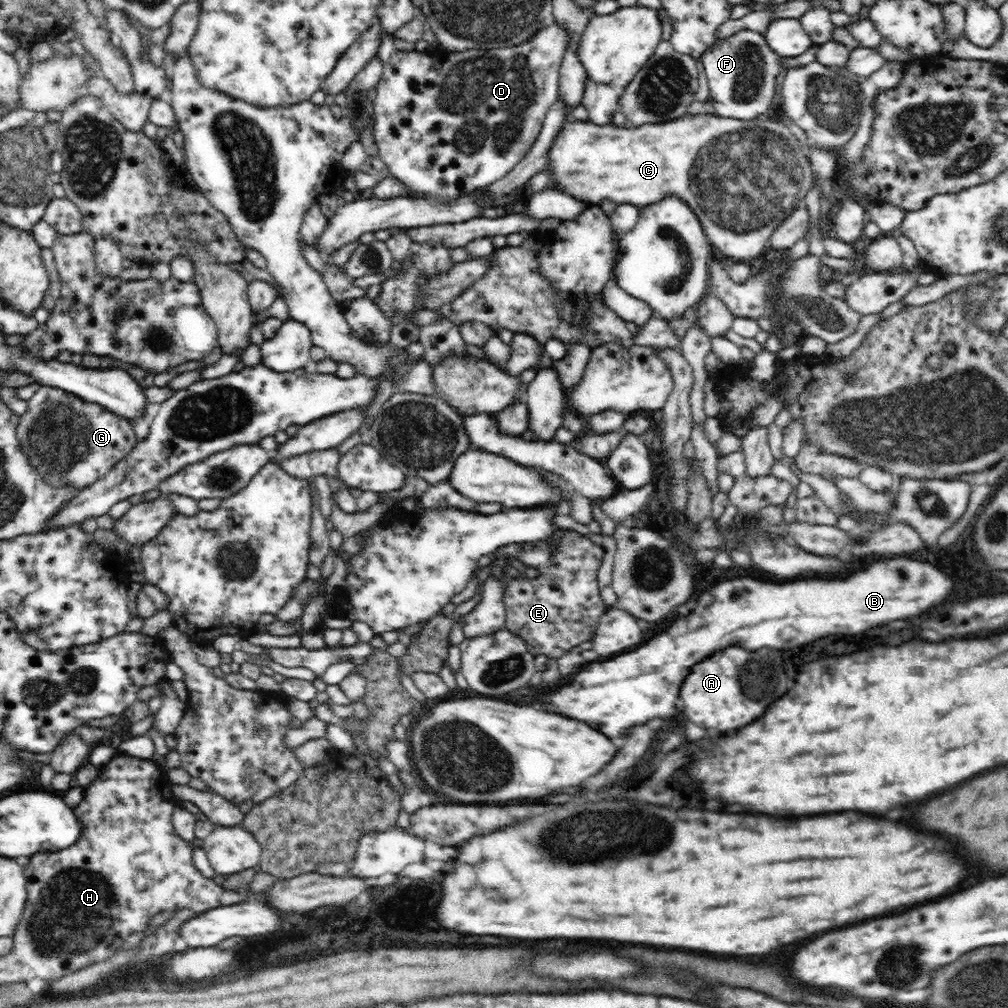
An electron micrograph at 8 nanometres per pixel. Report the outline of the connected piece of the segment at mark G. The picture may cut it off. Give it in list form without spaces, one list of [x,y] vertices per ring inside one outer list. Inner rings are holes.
[[[42,385],[30,398],[28,410],[21,416],[16,428],[18,441],[27,453],[30,463],[52,487],[74,486],[85,489],[92,486],[96,480],[104,478],[122,458],[124,458],[138,442],[138,437],[128,420],[109,412],[98,404],[85,402],[76,395],[60,388]]]

